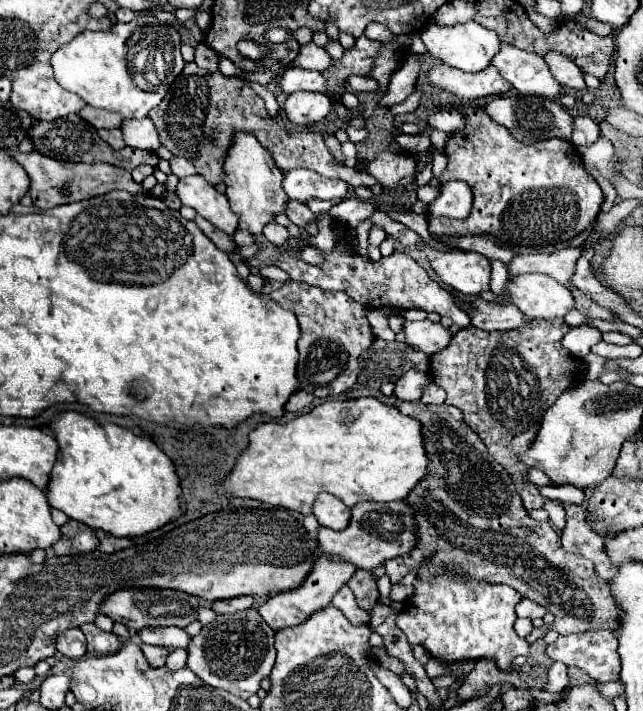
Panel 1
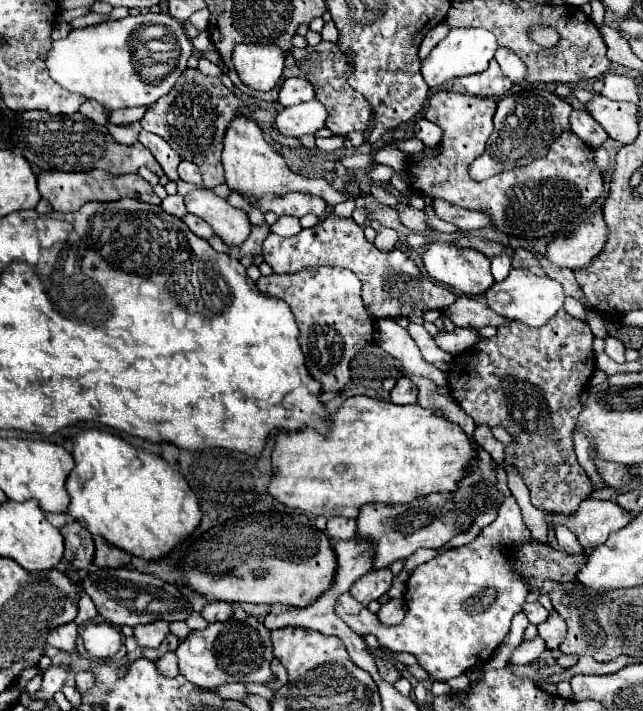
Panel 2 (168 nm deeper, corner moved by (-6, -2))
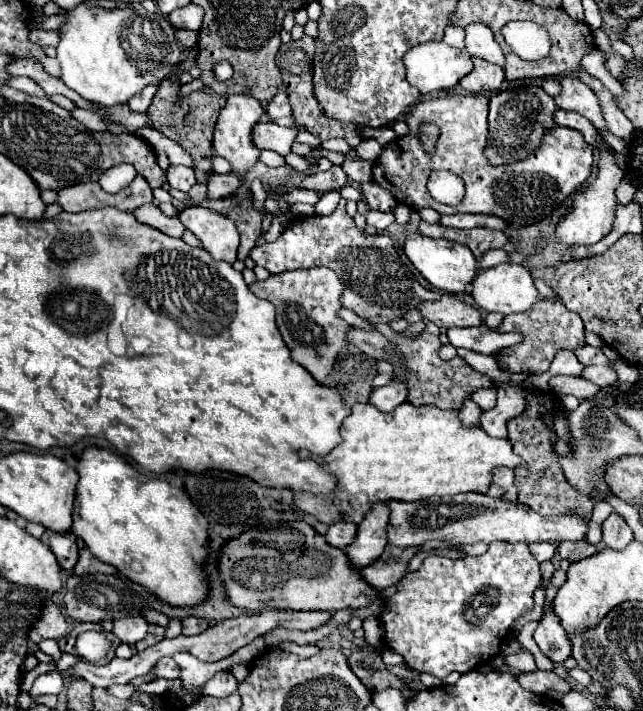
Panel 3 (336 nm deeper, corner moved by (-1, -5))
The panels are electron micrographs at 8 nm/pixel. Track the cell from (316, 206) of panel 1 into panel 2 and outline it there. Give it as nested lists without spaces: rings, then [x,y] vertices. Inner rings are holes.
[[[234,118],[226,130],[224,136],[224,150],[222,150],[222,164],[224,164],[224,172],[226,172],[226,184],[232,192],[238,192],[248,206],[256,208],[258,202],[266,196],[266,194],[274,194],[274,196],[284,196],[290,192],[304,192],[314,196],[322,197],[327,205],[335,206],[347,199],[347,196],[335,191],[322,178],[308,178],[302,174],[296,174],[288,168],[288,164],[284,162],[282,154],[278,154],[266,140],[264,134],[260,130],[260,126],[246,118]]]

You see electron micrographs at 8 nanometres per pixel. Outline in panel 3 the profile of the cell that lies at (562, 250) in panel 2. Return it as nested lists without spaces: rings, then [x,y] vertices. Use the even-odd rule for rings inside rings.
[[[601,151],[601,159],[599,159],[599,175],[593,183],[585,185],[579,193],[575,193],[571,209],[561,217],[559,225],[557,225],[557,239],[559,243],[563,243],[565,247],[571,245],[591,245],[601,241],[613,225],[615,219],[615,209],[617,209],[617,199],[615,199],[615,189],[619,187],[619,183],[623,181],[625,171],[617,165],[617,159],[613,157],[613,153]]]

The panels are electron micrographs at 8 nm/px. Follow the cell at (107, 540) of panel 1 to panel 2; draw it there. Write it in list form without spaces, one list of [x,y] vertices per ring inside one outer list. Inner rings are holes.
[[[94,536],[94,544],[96,544],[96,556],[94,556],[94,564],[96,566],[108,566],[108,568],[120,568],[124,564],[130,562],[130,554],[112,546],[110,542],[106,542],[100,536]]]

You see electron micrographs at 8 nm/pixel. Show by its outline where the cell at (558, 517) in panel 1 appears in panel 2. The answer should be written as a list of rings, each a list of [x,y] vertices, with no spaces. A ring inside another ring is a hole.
[[[556,526],[556,540],[558,540],[558,546],[568,554],[582,554],[584,552],[580,542],[576,540],[576,536],[566,526]]]

